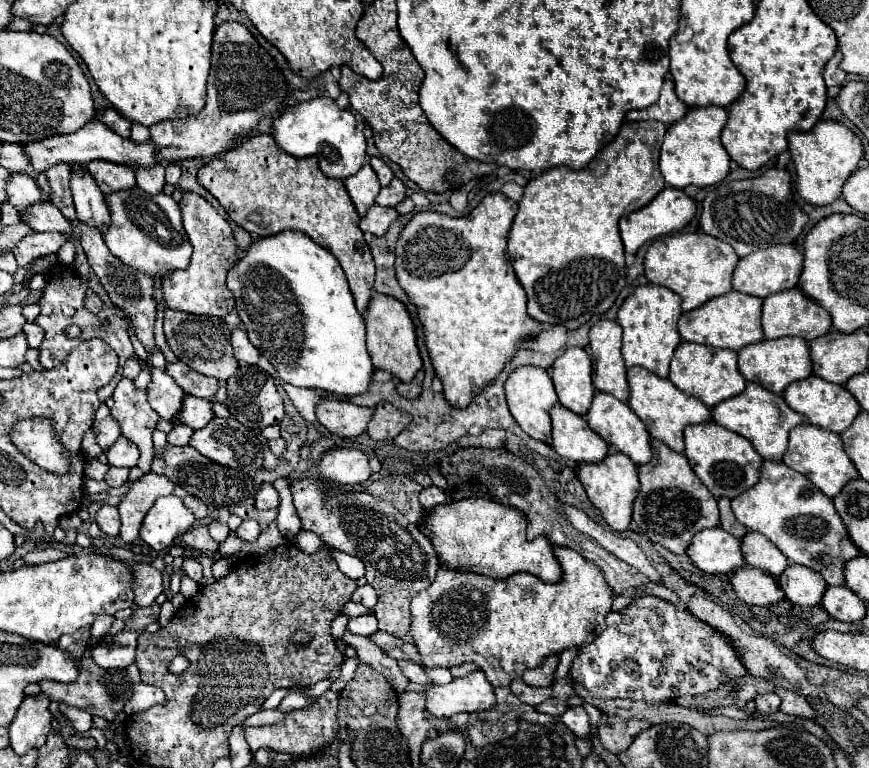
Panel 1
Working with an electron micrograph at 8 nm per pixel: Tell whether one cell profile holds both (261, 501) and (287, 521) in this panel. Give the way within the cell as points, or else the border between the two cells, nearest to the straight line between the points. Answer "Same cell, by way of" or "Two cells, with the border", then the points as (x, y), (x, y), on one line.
Two cells, with the border (273, 484), (274, 488), (276, 488), (276, 490), (278, 491), (280, 499), (280, 505), (276, 507)

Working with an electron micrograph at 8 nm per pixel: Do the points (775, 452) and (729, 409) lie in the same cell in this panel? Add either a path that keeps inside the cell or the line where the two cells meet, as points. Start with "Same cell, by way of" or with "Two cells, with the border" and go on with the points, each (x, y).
Same cell, by way of (766, 450), (759, 433)

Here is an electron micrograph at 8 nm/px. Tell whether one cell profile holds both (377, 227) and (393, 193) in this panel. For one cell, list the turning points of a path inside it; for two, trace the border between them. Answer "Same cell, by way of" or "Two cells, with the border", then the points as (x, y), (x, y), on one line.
Two cells, with the border (375, 203), (383, 207), (395, 208)

